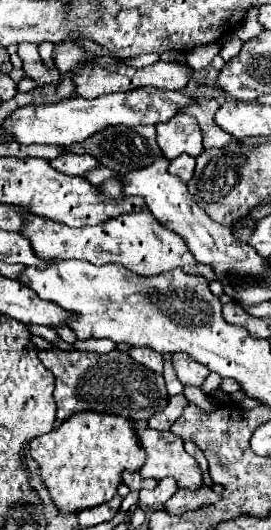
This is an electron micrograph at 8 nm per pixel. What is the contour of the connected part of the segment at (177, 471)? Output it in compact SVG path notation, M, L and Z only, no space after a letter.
M136 428L140 446L146 452L146 462L140 468L142 478L172 476L180 488L198 490L202 486L202 472L198 462L186 454L182 438L172 432L158 432L152 428Z

